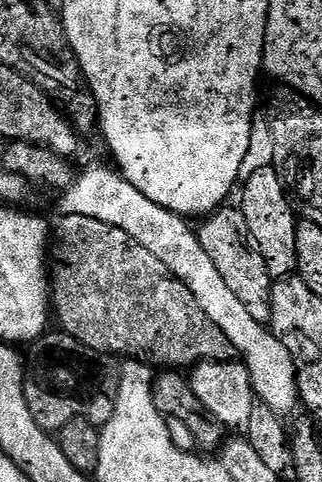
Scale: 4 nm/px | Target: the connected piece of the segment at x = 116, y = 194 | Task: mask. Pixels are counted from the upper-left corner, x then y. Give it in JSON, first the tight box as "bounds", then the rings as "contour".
{"bounds":[59,168,298,415],"contour":[[[115,168],[88,169],[84,174],[73,180],[70,188],[59,194],[60,213],[65,217],[70,215],[86,215],[98,219],[102,223],[110,223],[115,229],[126,231],[134,243],[142,243],[150,255],[154,255],[166,266],[172,277],[176,277],[198,299],[198,307],[222,327],[226,339],[230,339],[233,350],[239,360],[248,368],[252,380],[252,390],[256,392],[259,404],[270,407],[270,411],[281,415],[289,415],[298,409],[298,390],[296,387],[296,364],[282,347],[282,343],[272,334],[268,325],[258,323],[253,319],[246,307],[226,287],[226,279],[218,267],[214,267],[214,259],[206,255],[197,234],[185,218],[177,213],[166,211],[166,207],[158,207],[138,187],[134,187],[125,177],[121,177]]]}

